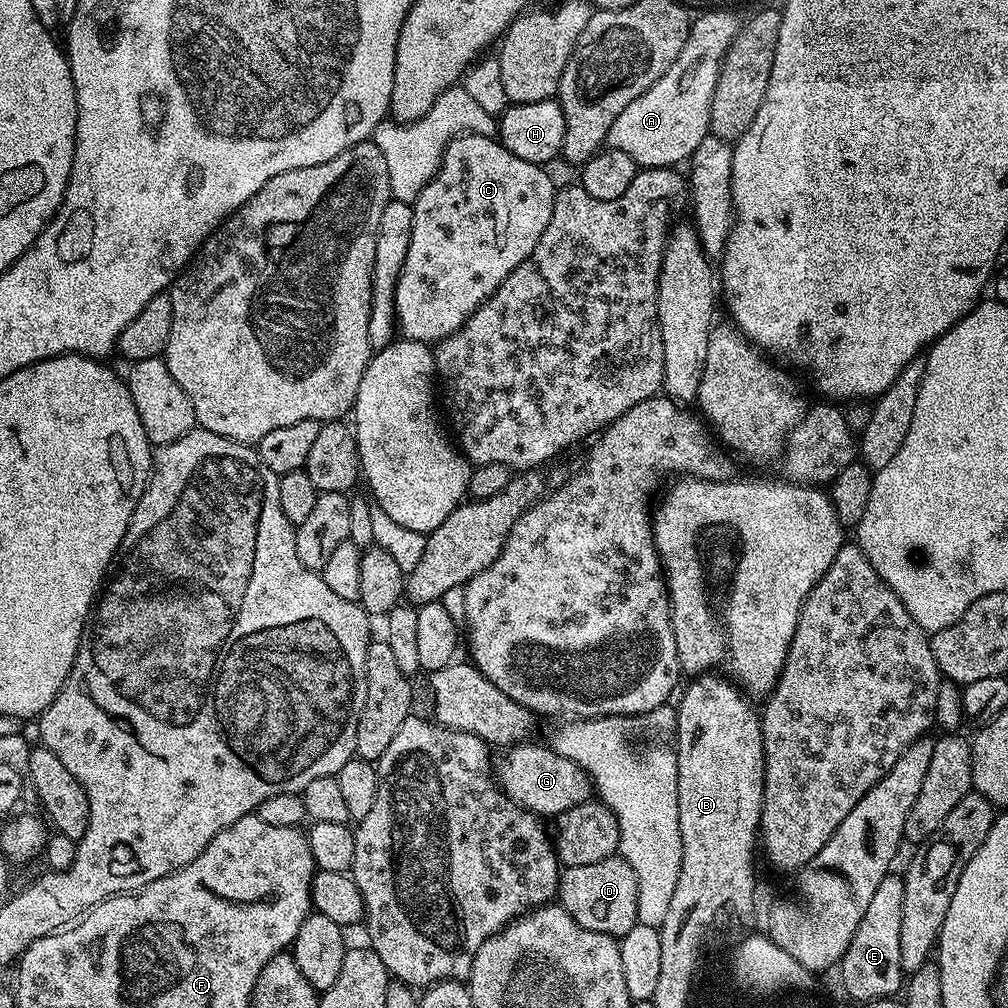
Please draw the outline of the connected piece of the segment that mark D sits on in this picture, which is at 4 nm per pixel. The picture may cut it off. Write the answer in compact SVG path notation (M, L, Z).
M619 854L602 862L590 862L590 866L564 868L558 903L566 909L570 918L574 918L574 922L578 922L578 926L619 938L638 923L638 878Z

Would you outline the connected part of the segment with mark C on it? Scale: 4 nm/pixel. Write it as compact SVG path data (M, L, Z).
M465 134L449 142L439 170L434 174L434 178L430 178L430 182L424 187L422 194L418 194L418 198L411 203L414 214L414 231L410 234L410 250L406 250L406 262L402 266L402 274L398 278L396 287L396 323L399 335L403 339L417 340L432 346L445 340L448 336L452 336L468 321L468 317L474 314L474 310L478 310L480 304L484 304L492 297L494 290L498 290L502 281L519 264L526 262L526 258L530 258L534 246L538 246L538 238L542 238L542 230L546 230L546 226L550 222L554 198L558 191L557 185L552 185L551 178L544 172L547 171L541 165L531 164L510 154L510 150L506 150L506 146L502 146L499 139L490 136Z

